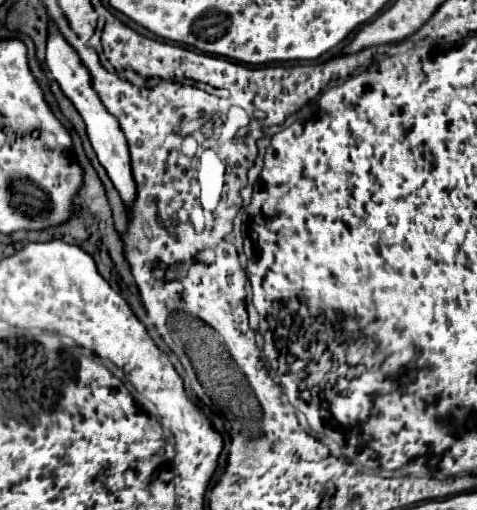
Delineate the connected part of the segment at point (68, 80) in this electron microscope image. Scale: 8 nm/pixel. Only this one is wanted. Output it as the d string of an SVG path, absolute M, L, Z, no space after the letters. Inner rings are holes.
M49 21L47 31L49 31L49 35L47 35L47 67L49 67L51 75L55 77L55 81L59 83L65 97L75 105L75 109L83 117L83 121L87 125L89 141L97 153L99 163L109 173L125 207L129 207L131 203L135 203L135 179L131 175L131 157L127 151L127 139L125 139L123 131L119 131L119 121L103 107L103 103L99 103L99 97L95 95L95 89L91 87L91 77L89 77L87 67L83 67L79 55L75 55L75 49L67 41L63 41L59 31L55 31L55 23Z

